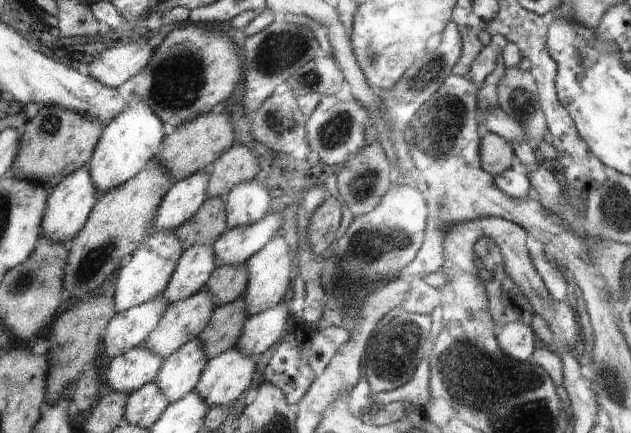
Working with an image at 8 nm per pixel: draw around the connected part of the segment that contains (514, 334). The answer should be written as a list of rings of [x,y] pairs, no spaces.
[[[513,321],[498,328],[501,329],[497,335],[500,339],[500,349],[509,359],[517,359],[521,362],[532,360],[538,341],[531,327],[525,325],[525,321]]]

